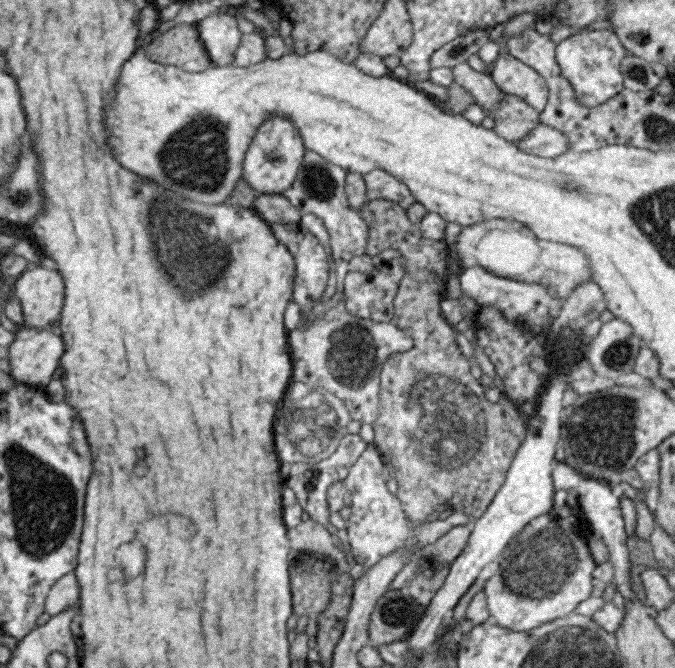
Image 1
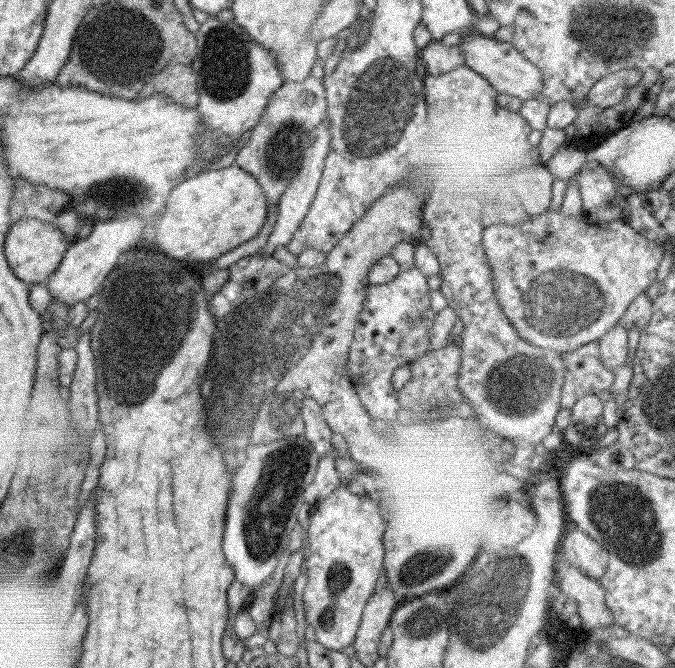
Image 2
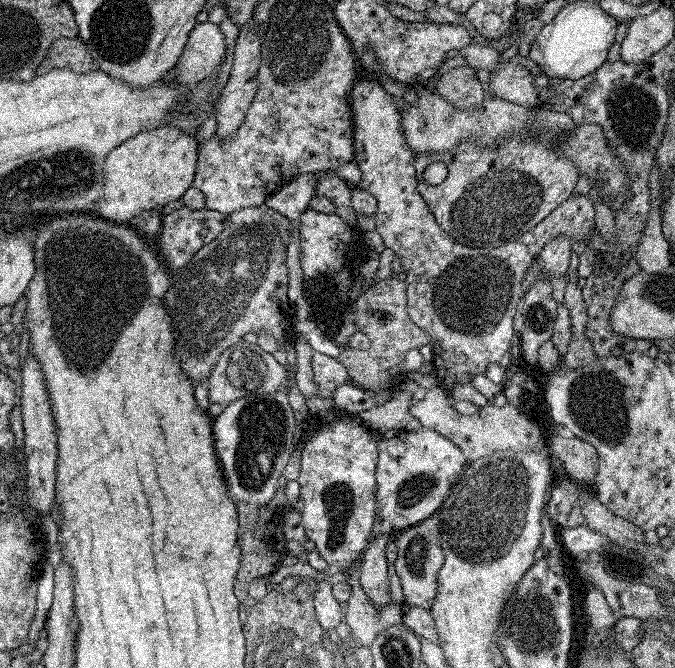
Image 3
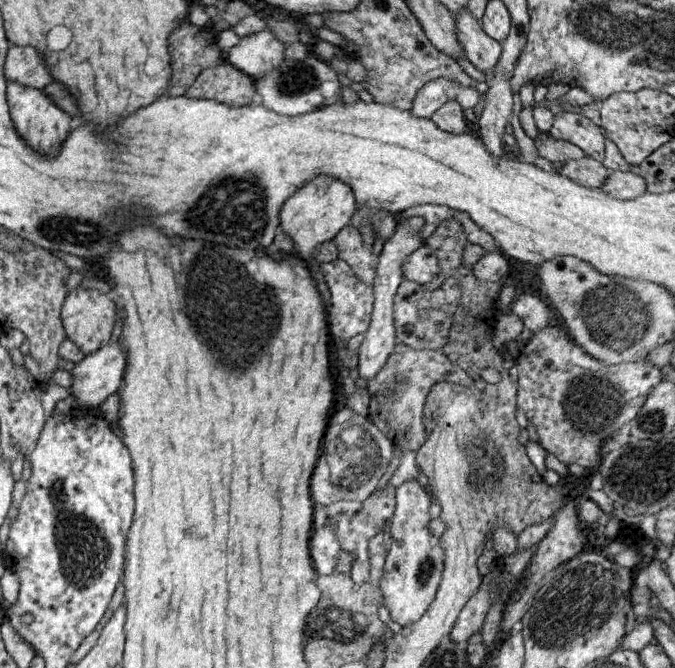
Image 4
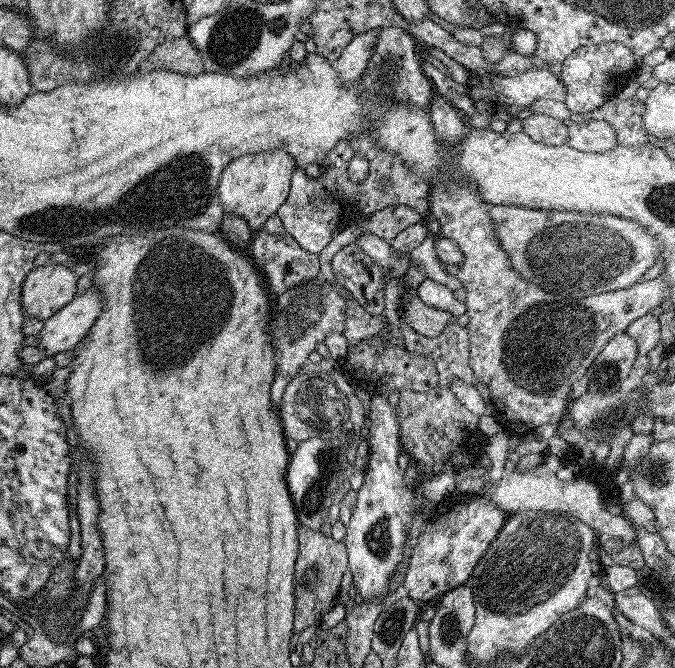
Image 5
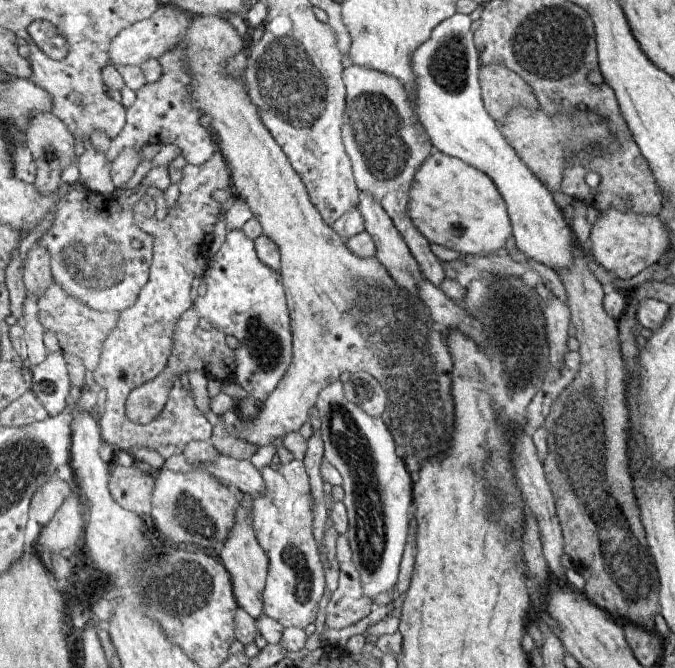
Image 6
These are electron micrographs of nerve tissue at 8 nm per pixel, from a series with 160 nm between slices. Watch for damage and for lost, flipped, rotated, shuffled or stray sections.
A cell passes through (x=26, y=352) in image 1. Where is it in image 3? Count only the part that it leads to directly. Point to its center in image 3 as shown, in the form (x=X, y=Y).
(x=3, y=280)

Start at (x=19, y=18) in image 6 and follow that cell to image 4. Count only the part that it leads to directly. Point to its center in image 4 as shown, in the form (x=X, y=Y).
(x=572, y=34)

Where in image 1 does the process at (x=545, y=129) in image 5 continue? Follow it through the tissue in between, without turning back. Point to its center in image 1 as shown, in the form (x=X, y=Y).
(x=514, y=119)

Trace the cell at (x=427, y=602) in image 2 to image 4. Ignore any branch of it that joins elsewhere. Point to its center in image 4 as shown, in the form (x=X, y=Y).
(x=509, y=657)

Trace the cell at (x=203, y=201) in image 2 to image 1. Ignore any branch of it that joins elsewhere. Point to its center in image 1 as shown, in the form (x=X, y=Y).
(x=273, y=159)

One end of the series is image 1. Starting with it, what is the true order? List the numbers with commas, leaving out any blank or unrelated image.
1, 4, 5, 3, 2, 6

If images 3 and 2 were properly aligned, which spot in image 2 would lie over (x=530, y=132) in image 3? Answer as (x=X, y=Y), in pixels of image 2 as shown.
(x=594, y=238)

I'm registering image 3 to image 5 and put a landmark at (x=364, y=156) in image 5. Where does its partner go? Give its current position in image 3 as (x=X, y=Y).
(x=280, y=119)

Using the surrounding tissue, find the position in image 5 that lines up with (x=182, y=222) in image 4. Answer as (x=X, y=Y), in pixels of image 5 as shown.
(x=142, y=199)

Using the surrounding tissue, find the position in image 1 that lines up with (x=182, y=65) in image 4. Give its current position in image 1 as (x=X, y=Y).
(x=138, y=30)

